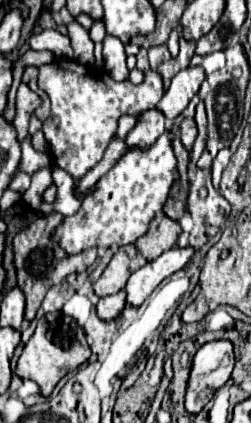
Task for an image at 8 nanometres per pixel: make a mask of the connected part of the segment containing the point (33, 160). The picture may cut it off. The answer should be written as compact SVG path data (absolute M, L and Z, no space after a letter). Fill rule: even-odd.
M27 136L25 138L25 144L21 146L23 148L23 156L21 156L21 162L19 162L19 170L25 172L25 174L29 174L29 176L33 176L37 170L45 168L51 162L51 158L49 158L47 152L33 150L29 142L31 142L31 138Z

